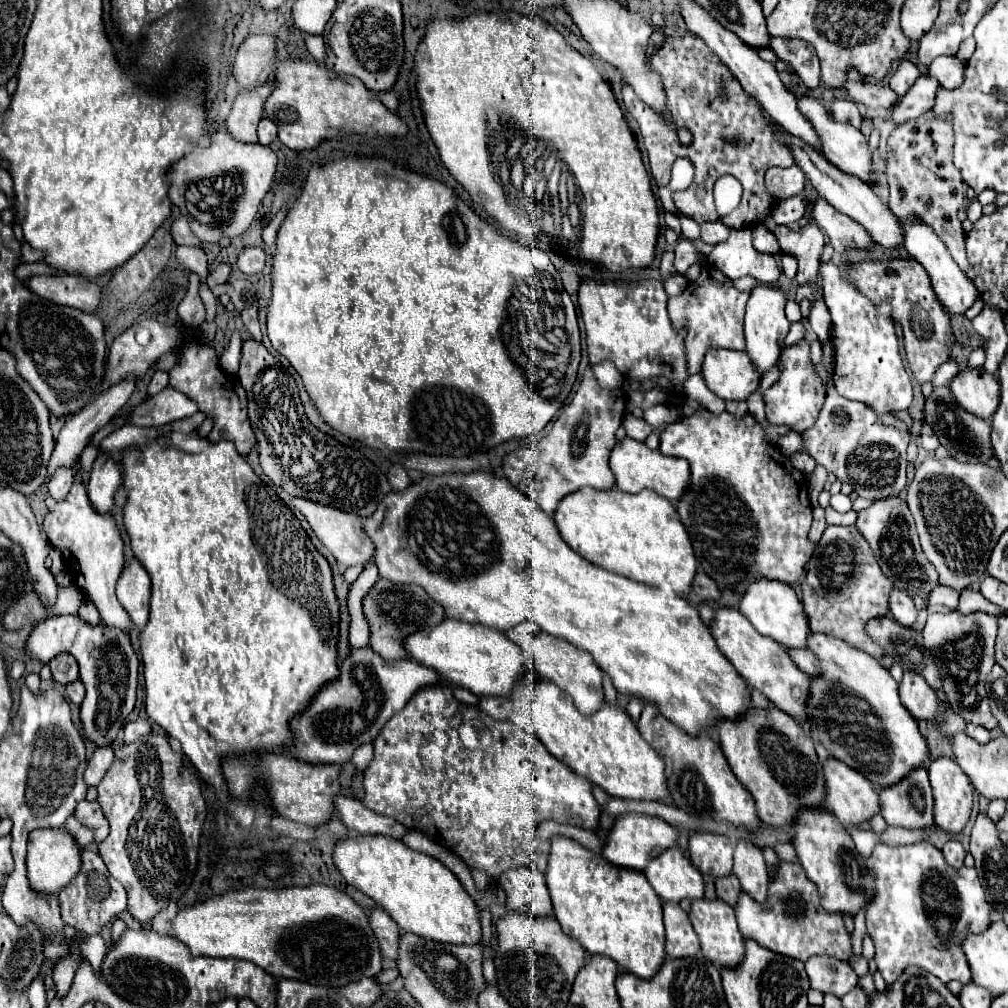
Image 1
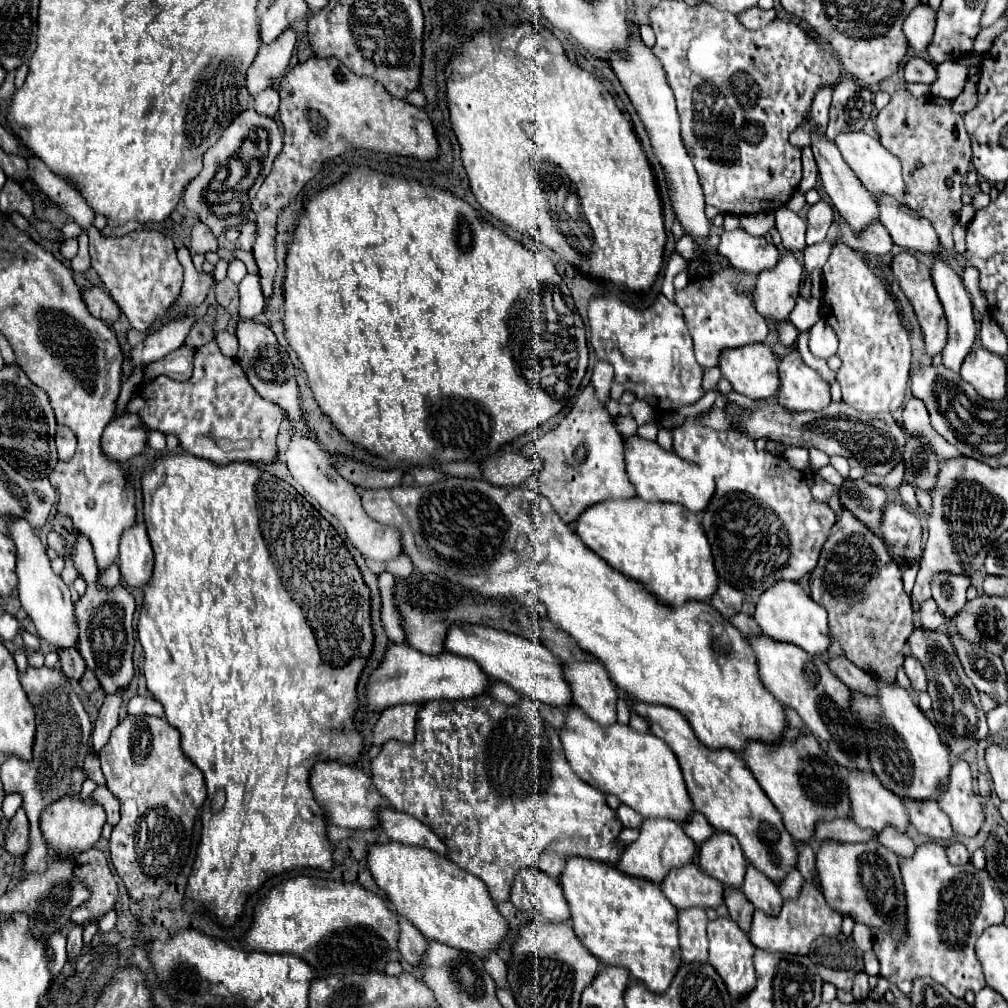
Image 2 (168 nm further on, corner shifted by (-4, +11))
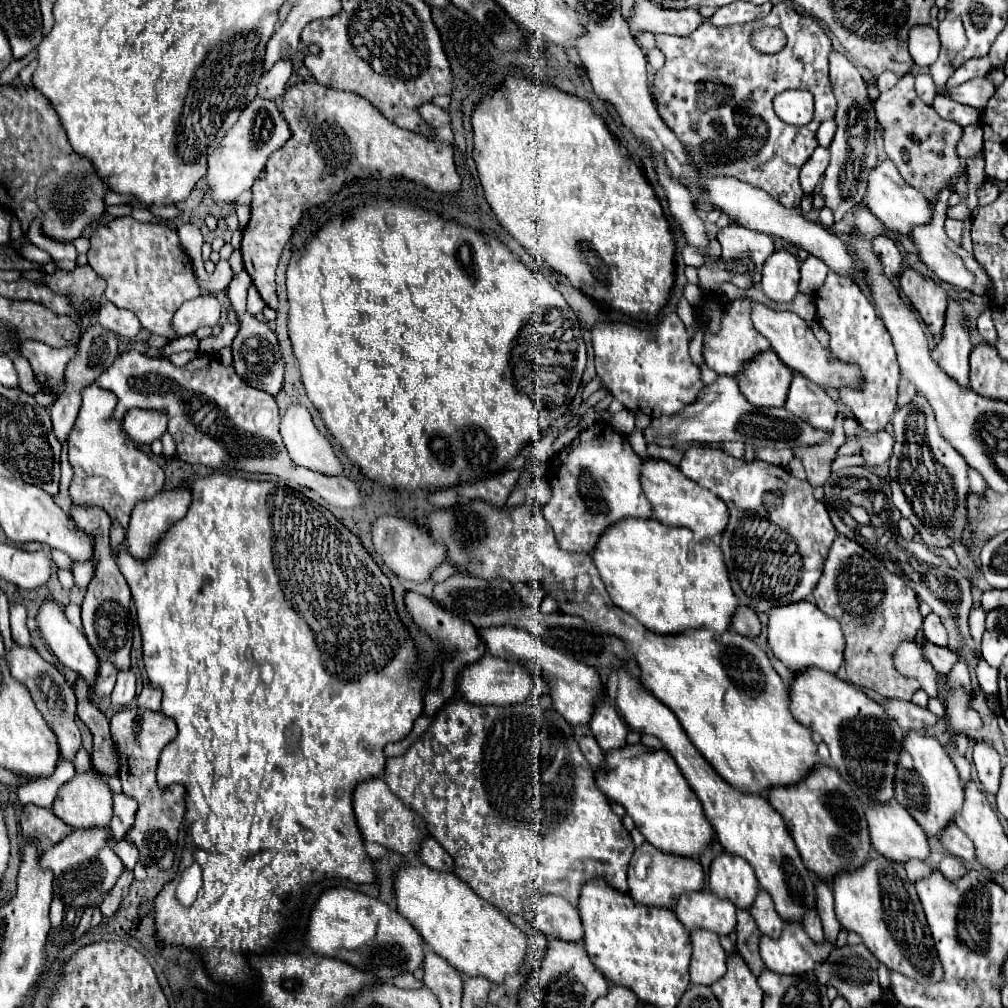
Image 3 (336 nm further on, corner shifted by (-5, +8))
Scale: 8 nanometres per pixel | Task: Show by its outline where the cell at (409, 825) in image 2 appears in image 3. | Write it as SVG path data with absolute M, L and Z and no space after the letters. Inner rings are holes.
M428 837L422 841L418 855L428 867L432 867L436 871L452 871L454 869L454 861L450 859L450 855L440 847L440 843L434 837Z

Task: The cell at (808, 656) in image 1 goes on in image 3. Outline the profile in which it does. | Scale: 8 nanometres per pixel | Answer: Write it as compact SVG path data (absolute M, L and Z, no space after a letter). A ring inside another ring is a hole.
M886 701L884 705L888 717L892 717L894 721L900 723L902 729L924 729L928 725L936 725L936 715L932 715L928 709L922 709L914 703L906 703L906 701Z

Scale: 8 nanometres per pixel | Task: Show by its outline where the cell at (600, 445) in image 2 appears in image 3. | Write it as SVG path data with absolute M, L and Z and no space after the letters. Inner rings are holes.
M598 423L566 445L548 469L552 499L544 507L544 519L552 525L564 551L592 553L600 535L622 519L652 519L652 505L640 487L642 459L634 453L628 437L618 435L606 423Z

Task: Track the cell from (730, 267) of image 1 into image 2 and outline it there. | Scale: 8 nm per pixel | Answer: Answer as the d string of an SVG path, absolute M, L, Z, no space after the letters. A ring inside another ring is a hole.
M743 228L721 234L719 254L727 256L735 268L749 274L759 274L767 268L775 268L779 262L779 250L773 244L761 236L751 236Z

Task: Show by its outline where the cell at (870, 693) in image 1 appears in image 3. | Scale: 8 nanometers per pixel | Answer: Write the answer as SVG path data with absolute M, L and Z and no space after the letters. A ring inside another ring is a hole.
M908 731L896 769L896 801L918 821L928 837L940 837L940 833L960 813L964 803L964 785L950 755L934 737Z

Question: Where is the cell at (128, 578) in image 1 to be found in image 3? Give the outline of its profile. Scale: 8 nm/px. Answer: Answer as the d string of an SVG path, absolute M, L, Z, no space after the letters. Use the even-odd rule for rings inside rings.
M176 487L176 489L170 489L170 491L158 491L154 493L152 497L136 503L136 507L132 509L132 517L130 517L130 525L126 529L126 543L128 543L128 549L130 553L136 557L136 559L144 559L150 555L150 551L154 549L156 541L162 537L162 533L176 521L180 521L188 507L190 507L190 495L192 491L184 489L184 487Z

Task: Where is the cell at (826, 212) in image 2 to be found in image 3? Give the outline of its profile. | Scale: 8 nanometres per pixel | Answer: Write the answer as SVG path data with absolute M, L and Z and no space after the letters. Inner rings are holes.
M836 49L828 57L828 63L830 63L830 83L838 99L838 111L836 111L838 129L830 145L832 159L824 173L822 193L826 199L826 207L834 211L836 219L842 219L864 199L864 191L868 185L868 171L872 171L872 167L876 167L878 163L878 149L874 141L878 121L874 115L874 105L868 99L864 79L856 69L856 65Z

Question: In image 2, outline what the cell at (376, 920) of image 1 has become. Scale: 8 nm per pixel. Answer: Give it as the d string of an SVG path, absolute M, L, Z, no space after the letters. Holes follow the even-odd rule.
M399 920L399 952L409 964L417 964L425 952L425 938L421 932L407 920Z

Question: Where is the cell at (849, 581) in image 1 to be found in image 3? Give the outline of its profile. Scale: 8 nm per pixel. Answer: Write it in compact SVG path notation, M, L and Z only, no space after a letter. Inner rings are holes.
M838 535L824 561L824 573L814 589L814 599L822 613L826 613L828 617L834 617L842 625L842 631L846 637L844 661L846 661L848 681L854 685L872 689L884 699L910 701L912 695L918 691L918 683L914 679L900 675L894 669L892 653L900 643L916 639L918 629L922 627L922 615L918 611L918 597L916 597L916 591L912 589L912 585L906 579L890 573L870 551L866 551L858 543Z

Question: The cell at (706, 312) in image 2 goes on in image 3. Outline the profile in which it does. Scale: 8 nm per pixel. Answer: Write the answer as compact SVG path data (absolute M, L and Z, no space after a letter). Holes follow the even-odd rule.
M706 301L700 309L694 309L694 315L696 315L696 323L698 325L704 325L706 327L706 335L704 335L704 359L708 363L708 367L712 367L718 375L730 375L730 377L736 377L742 367L746 363L750 363L758 353L764 353L770 349L770 343L766 337L762 337L754 325L752 325L752 311L750 311L750 303L748 301ZM712 305L718 305L720 307L720 313L722 313L722 325L720 325L720 331L716 335L710 335L708 331L708 323L710 323L710 309Z

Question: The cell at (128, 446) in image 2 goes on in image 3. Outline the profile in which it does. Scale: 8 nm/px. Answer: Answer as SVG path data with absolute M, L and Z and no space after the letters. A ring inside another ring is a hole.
M132 409L128 411L128 415L124 415L122 427L136 443L152 443L166 433L166 423L168 419L164 419L160 411Z

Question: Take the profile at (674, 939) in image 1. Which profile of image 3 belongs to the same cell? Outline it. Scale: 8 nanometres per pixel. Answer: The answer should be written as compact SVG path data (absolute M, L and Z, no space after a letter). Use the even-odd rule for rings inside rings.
M696 929L692 931L692 963L690 981L694 985L712 985L726 973L726 953L712 931Z

